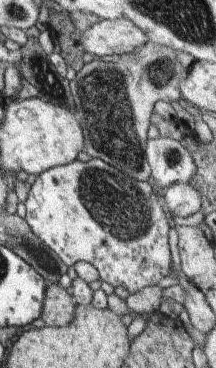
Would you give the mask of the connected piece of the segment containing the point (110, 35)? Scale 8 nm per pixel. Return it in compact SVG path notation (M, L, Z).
M126 18L99 20L82 33L82 47L96 57L130 55L149 41L146 33Z

